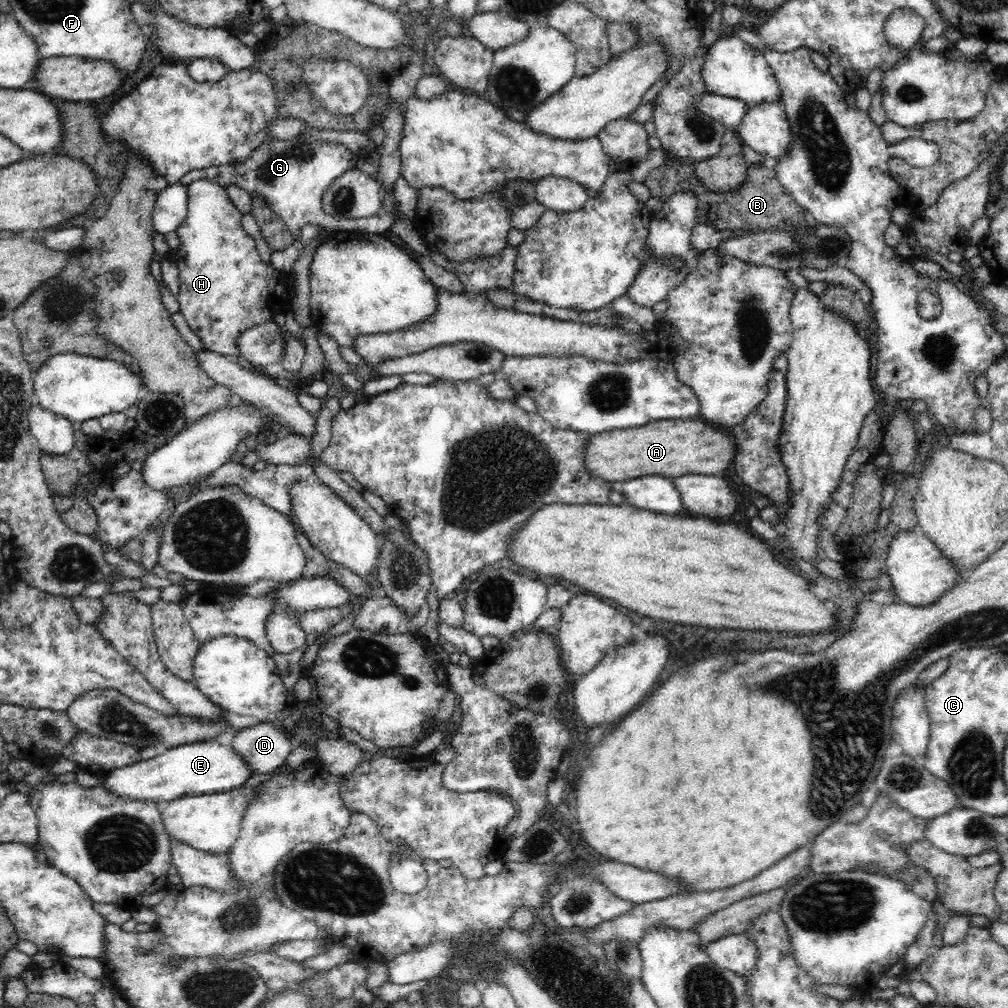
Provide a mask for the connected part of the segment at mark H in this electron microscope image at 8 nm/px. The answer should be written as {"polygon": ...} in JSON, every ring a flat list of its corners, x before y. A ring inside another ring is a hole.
{"polygon":[[199,179,187,184,185,188,188,189,187,215,175,230,181,244,178,256,183,258,177,263,180,292,175,297,180,303,179,312,206,349,231,358,241,356,236,346,238,336,268,320,274,321,278,314,292,310,288,285,284,284,284,275,287,272,276,270,272,263,266,264,262,260,254,238,242,227,240,223,242,214,231,201,224,184]]}

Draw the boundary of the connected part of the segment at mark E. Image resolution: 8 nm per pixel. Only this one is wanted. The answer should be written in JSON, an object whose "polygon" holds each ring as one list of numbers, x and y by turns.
{"polygon":[[212,738,206,742,176,746,150,760,141,759,131,766,114,769,108,774,102,773,99,775,102,782,98,785,109,788,123,798,151,800,162,806,189,795,226,793,242,788,249,778,258,773,235,748,222,746]]}

